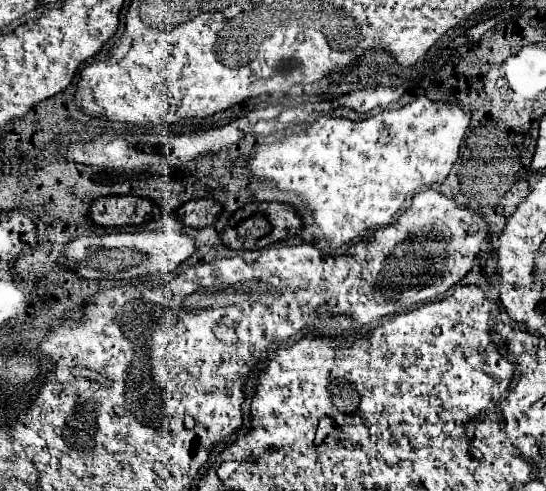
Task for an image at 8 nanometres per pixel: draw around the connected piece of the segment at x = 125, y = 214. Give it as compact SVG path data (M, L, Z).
M100 197L92 203L88 217L102 227L140 225L152 215L154 207L142 197Z

